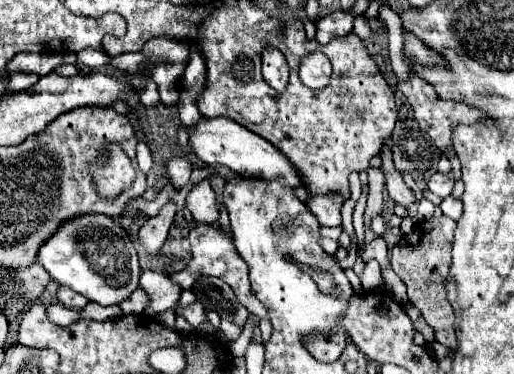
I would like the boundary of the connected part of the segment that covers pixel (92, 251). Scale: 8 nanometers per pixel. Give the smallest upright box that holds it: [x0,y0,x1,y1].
[37,213,141,305]

